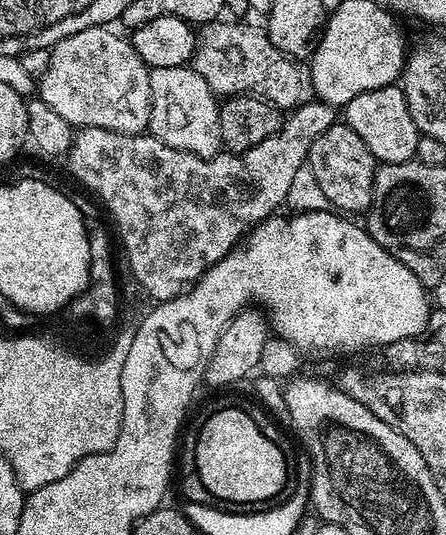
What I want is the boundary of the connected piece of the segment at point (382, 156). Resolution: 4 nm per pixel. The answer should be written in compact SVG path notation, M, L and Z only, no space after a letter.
M398 83L381 86L381 90L365 90L365 94L357 94L357 98L353 98L342 109L341 116L350 128L357 130L361 142L369 146L379 164L400 164L415 159L421 133Z

